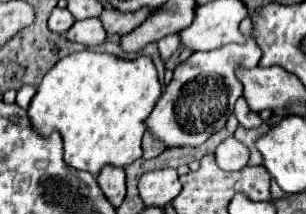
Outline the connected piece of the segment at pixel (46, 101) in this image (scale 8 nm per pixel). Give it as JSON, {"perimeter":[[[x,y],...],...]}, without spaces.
{"perimeter":[[[72,52],[56,62],[44,76],[38,86],[36,96],[30,102],[28,118],[40,134],[48,136],[58,130],[64,138],[64,160],[68,166],[76,170],[86,170],[90,174],[98,174],[102,166],[128,166],[134,160],[142,158],[142,136],[146,132],[144,120],[154,110],[158,98],[162,96],[162,82],[158,80],[158,70],[150,56],[138,56],[134,60],[122,60],[114,54],[104,52]]]}

